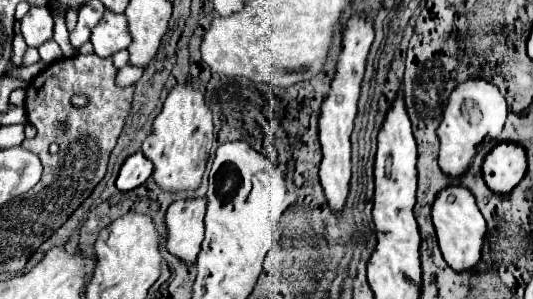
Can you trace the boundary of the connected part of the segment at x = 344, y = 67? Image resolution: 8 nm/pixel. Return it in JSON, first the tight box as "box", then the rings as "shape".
{"box":[319,18,373,216],"shape":[[[351,18],[345,26],[343,34],[343,52],[337,64],[337,74],[331,84],[331,90],[321,106],[321,118],[319,118],[319,142],[323,146],[323,160],[321,160],[321,186],[325,190],[329,208],[335,216],[341,216],[347,198],[349,198],[349,186],[351,186],[351,132],[355,128],[355,116],[357,116],[357,104],[361,94],[361,82],[365,74],[365,62],[369,54],[369,46],[373,42],[373,24],[367,18]]]}

